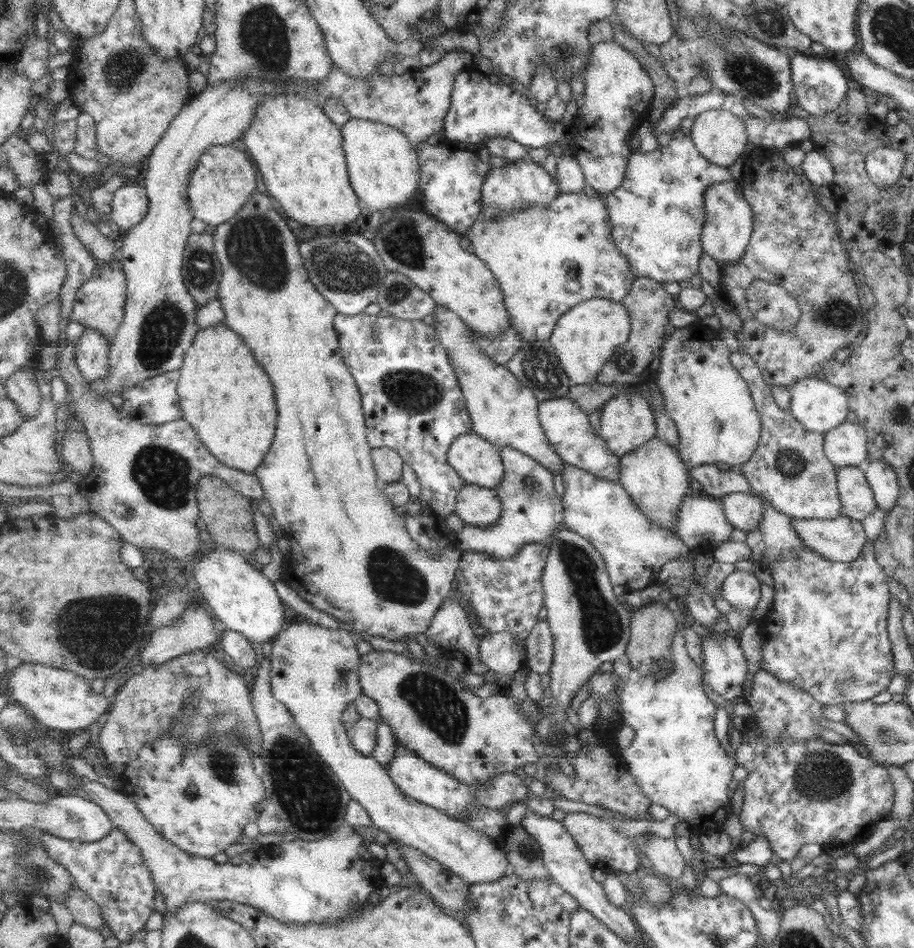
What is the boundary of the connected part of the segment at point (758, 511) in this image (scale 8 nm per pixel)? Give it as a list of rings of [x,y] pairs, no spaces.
[[[732,492],[721,497],[725,517],[733,528],[748,533],[759,528],[763,517],[763,504],[753,494]]]

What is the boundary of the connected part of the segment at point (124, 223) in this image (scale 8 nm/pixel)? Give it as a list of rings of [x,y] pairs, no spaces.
[[[131,182],[119,188],[113,200],[114,220],[125,232],[138,226],[149,215],[151,198],[144,184]]]

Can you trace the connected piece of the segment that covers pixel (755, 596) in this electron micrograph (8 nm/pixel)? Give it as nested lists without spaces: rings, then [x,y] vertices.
[[[736,569],[724,579],[721,589],[723,606],[740,611],[756,611],[756,604],[761,598],[761,582],[752,574]]]

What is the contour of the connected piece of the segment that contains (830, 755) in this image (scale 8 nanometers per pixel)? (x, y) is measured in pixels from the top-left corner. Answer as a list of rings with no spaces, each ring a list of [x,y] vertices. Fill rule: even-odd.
[[[753,726],[742,732],[742,743],[734,750],[733,757],[748,771],[743,781],[744,804],[738,815],[739,820],[744,830],[755,836],[765,836],[775,857],[782,861],[790,862],[796,858],[804,844],[820,844],[824,850],[833,845],[855,845],[891,814],[895,792],[887,768],[852,745],[833,744],[822,738],[811,738],[804,742],[789,741],[788,737],[778,744],[766,744]],[[796,824],[802,826],[802,833],[796,831]]]

